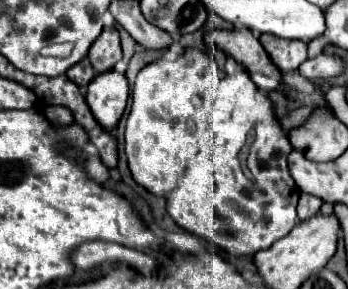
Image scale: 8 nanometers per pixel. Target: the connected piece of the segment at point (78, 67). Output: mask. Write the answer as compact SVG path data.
M85 56L81 62L73 64L73 66L67 70L67 78L73 80L75 84L79 84L81 88L85 88L95 74L97 74L97 72L93 70L93 66L91 66L91 62L89 62L87 56Z

